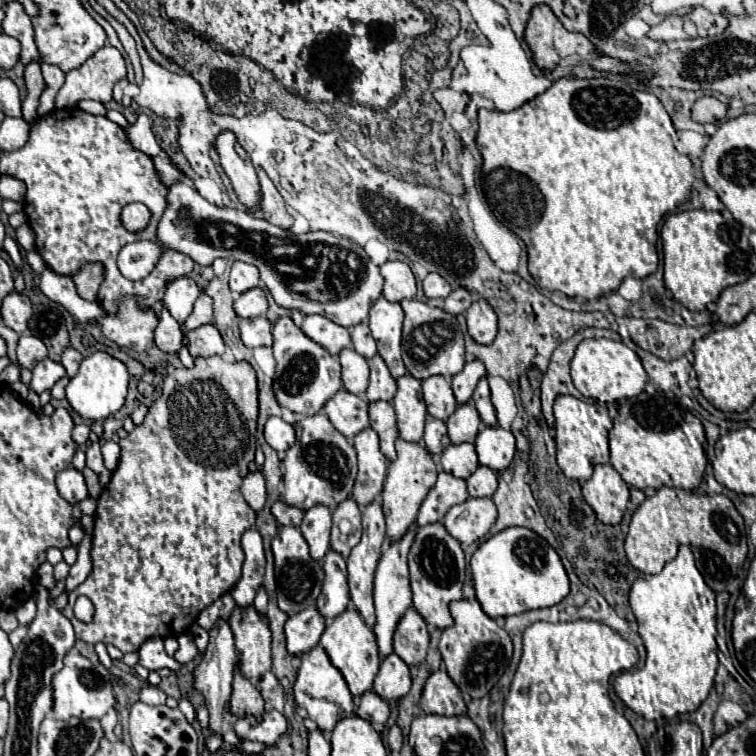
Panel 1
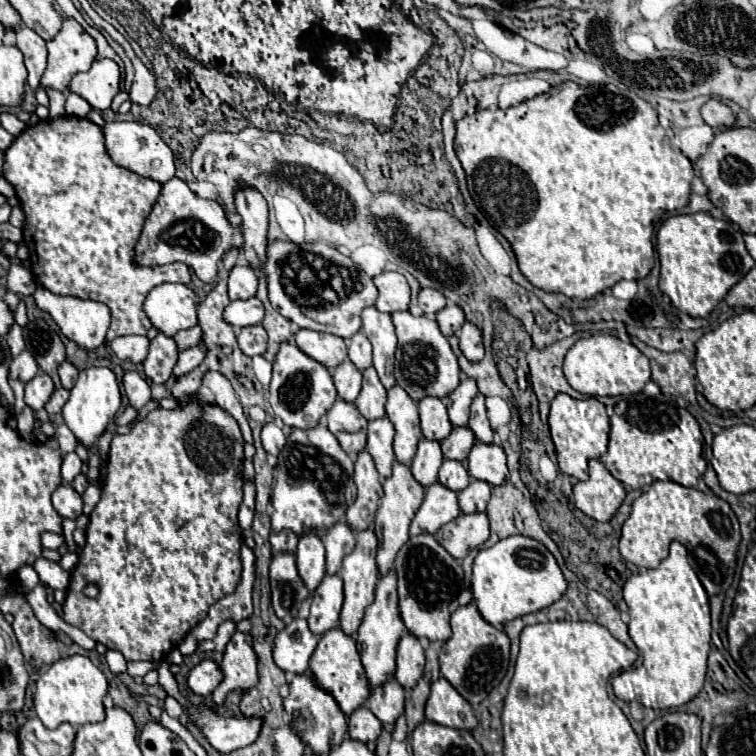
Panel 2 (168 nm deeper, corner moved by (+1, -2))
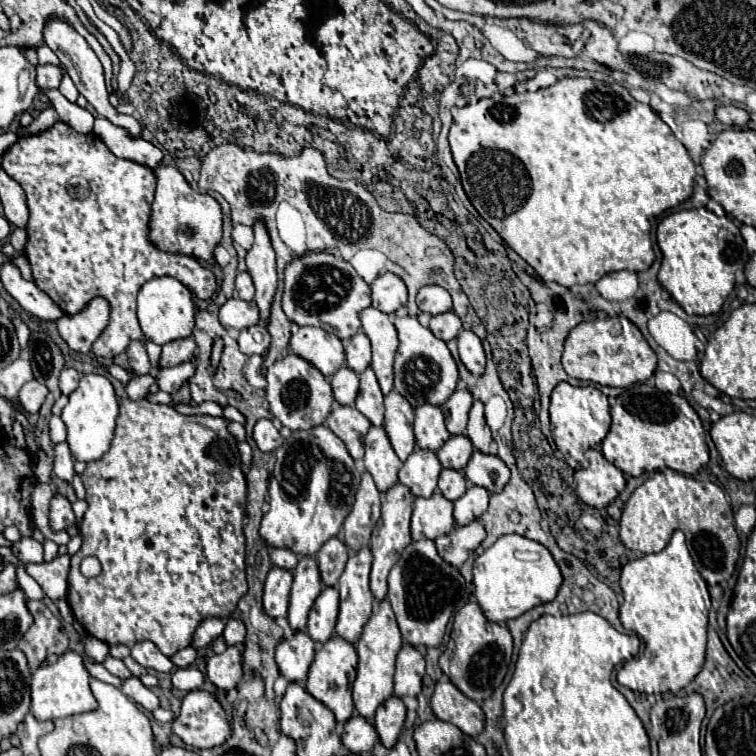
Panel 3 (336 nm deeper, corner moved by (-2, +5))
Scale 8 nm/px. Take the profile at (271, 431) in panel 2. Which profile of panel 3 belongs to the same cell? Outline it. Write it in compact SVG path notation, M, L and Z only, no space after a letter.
M259 419L253 429L253 439L261 451L275 451L283 445L283 437L279 429L271 423L271 419Z

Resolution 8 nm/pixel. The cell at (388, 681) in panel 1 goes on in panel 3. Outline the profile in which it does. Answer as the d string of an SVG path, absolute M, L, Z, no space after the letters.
M391 695L389 701L379 705L379 709L375 713L375 719L373 719L373 725L377 729L379 741L385 747L395 745L397 735L403 727L403 721L405 721L405 703L397 695Z

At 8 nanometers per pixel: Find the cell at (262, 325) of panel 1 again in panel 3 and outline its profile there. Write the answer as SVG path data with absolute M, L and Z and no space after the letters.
M257 323L257 325L251 325L247 329L241 331L239 335L239 349L245 353L245 355L265 355L269 343L271 343L271 335L267 331L265 325Z

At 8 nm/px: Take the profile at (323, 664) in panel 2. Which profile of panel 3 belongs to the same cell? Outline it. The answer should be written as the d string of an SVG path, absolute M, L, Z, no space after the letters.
M333 635L329 641L325 641L321 645L321 649L319 647L315 649L315 659L309 667L305 689L335 713L337 723L345 723L355 711L353 691L351 691L351 675L349 675L351 671L357 671L357 651L349 641Z

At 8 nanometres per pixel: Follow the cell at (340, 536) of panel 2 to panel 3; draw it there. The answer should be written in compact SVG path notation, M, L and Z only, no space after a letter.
M331 537L329 541L325 541L325 545L317 553L319 571L325 585L337 585L337 579L345 569L347 557L349 557L349 547L345 545L343 539Z

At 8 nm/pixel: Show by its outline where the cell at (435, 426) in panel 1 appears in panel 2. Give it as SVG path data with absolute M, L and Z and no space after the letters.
M422 438L418 442L418 450L416 450L416 456L410 466L414 480L418 480L418 484L422 484L424 488L434 484L438 480L438 468L442 464L442 460L444 458L442 458L440 444L436 440Z

